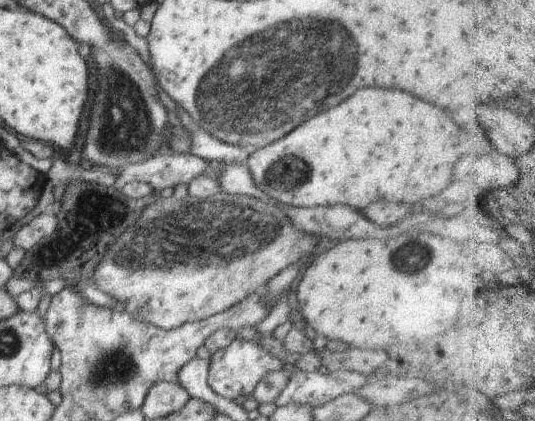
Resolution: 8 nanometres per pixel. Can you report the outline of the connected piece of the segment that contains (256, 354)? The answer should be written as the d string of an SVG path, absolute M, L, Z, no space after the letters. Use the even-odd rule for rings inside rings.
M232 336L230 342L231 345L227 345L225 349L211 353L213 360L208 371L208 384L217 395L232 400L237 399L239 395L251 396L267 373L284 371L281 360L265 351L255 341L245 341L241 337Z

